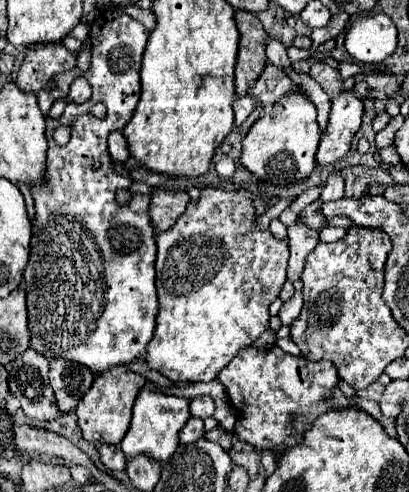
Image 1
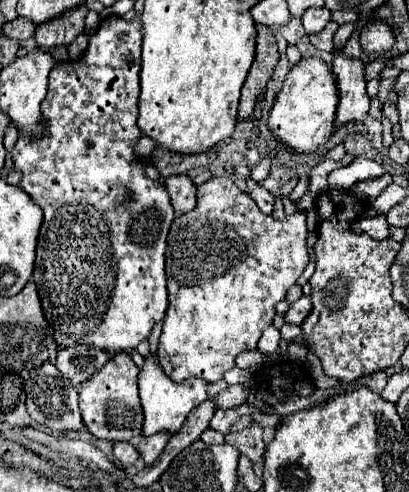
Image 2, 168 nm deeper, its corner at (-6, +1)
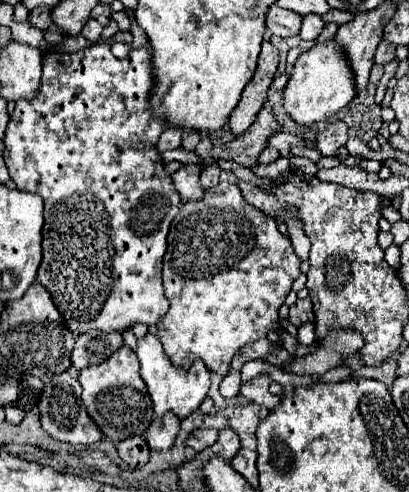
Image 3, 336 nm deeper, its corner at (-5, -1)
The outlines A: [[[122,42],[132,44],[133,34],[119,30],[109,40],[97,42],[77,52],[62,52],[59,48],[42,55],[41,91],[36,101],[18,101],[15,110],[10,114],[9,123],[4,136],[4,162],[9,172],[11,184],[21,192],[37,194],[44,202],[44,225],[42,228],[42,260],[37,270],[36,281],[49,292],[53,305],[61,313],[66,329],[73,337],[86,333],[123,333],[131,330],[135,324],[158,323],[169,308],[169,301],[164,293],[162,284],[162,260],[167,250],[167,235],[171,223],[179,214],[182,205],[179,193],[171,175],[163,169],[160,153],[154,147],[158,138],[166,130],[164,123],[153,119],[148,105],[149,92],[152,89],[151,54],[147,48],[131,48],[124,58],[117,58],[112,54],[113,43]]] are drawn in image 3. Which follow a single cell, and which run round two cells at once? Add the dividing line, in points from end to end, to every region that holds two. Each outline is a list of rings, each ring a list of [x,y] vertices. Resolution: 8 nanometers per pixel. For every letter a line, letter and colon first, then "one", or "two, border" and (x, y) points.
A: one

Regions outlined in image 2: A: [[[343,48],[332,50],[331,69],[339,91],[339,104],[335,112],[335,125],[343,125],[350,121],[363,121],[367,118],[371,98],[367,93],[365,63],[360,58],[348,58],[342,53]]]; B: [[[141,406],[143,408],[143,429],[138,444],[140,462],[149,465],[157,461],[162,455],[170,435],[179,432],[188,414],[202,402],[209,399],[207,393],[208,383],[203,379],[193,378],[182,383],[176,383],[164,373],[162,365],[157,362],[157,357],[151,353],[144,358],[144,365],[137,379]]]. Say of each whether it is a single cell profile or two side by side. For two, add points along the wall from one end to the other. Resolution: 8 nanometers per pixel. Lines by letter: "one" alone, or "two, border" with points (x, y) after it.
A: one
B: two, border (170, 434), (162, 430), (152, 435), (146, 435), (143, 438)

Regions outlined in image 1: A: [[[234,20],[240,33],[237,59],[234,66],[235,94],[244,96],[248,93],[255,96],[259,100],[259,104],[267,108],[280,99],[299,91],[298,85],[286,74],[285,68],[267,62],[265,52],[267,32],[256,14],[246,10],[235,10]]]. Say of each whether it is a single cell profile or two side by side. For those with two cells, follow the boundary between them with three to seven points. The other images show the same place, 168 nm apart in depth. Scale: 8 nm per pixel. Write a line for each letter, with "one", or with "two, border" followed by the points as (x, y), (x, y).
A: two, border (267, 62), (259, 75), (247, 88), (247, 92)

